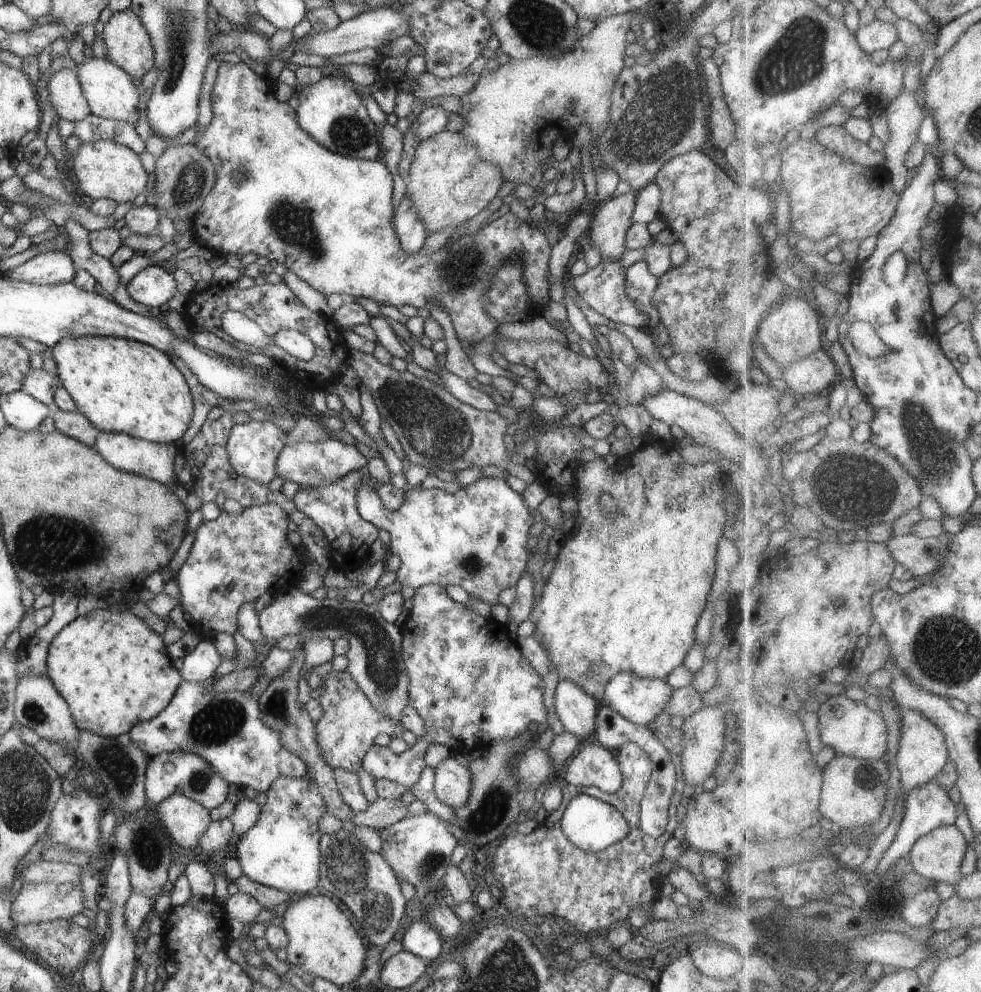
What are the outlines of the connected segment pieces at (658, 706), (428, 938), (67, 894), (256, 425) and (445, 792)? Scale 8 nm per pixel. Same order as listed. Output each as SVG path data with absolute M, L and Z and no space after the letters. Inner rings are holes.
M622 672L622 674L616 674L606 684L602 704L614 708L620 716L634 724L650 727L658 714L666 708L673 692L674 689L665 679L638 678L632 672Z
M426 920L411 922L401 938L403 950L412 952L430 963L438 958L442 946L446 945L438 931Z
M22 884L11 904L10 918L14 924L70 919L88 913L83 903L83 886L72 884Z
M252 419L244 424L235 423L226 444L228 462L240 476L250 478L258 484L269 485L276 477L276 460L278 460L278 454L286 445L286 436L286 432L280 430L272 422Z
M451 756L438 763L434 768L434 773L433 789L437 800L452 808L464 806L472 790L470 770Z

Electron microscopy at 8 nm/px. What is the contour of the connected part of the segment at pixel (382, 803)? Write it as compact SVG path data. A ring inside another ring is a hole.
M378 797L364 810L352 814L351 821L358 826L382 830L408 816L408 807L400 799Z

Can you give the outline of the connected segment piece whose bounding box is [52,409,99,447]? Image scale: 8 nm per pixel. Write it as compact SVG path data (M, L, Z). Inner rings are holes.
M55 409L52 417L59 433L76 439L86 446L95 446L99 430L82 413Z

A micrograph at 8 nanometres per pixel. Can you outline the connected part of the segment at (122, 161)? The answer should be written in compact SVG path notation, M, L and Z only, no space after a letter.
M114 140L84 142L76 154L70 154L67 162L74 169L79 186L89 202L98 199L115 200L117 203L133 201L138 194L148 189L153 179L144 169L139 155Z

